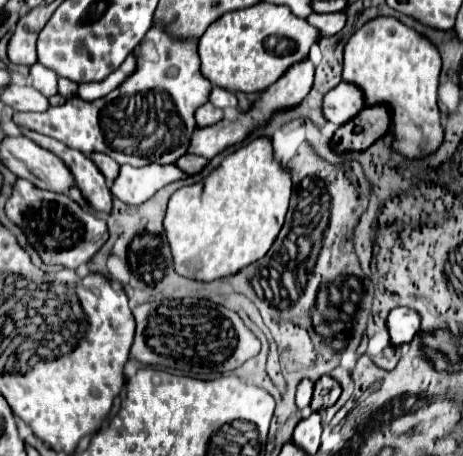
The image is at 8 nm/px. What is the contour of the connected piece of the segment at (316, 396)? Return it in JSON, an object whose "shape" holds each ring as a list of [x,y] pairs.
{"shape":[[[321,376],[315,382],[315,392],[313,392],[313,400],[311,400],[311,410],[319,412],[323,408],[327,408],[329,404],[335,404],[337,398],[341,396],[341,386],[331,378],[331,376]]]}

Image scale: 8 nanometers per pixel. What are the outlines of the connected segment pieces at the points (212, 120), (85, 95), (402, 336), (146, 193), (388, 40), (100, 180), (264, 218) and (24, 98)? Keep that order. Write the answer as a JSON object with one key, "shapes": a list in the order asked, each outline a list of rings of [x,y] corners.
{"shapes":[[[[205,104],[197,110],[195,114],[197,118],[197,124],[203,128],[203,126],[211,126],[211,124],[217,124],[219,120],[223,120],[223,110],[213,106],[213,104]]],[[[129,54],[127,60],[113,74],[109,74],[105,80],[101,80],[101,82],[89,82],[89,84],[79,84],[79,98],[87,100],[87,102],[103,98],[111,90],[115,90],[115,86],[123,84],[123,80],[127,76],[131,76],[133,72],[135,72],[135,54]]],[[[393,308],[387,316],[387,332],[391,338],[391,346],[401,346],[413,340],[419,330],[419,314],[411,308]]],[[[147,164],[143,168],[121,166],[121,172],[119,172],[117,180],[113,182],[111,192],[121,202],[139,206],[139,204],[147,202],[163,186],[177,182],[177,180],[185,180],[185,178],[189,178],[189,174],[179,170],[179,166],[175,166],[175,164],[169,164],[169,166]]],[[[375,18],[367,22],[361,30],[357,30],[347,46],[345,46],[345,64],[343,64],[343,82],[357,84],[363,90],[363,98],[367,106],[385,104],[391,110],[391,130],[395,140],[391,142],[393,152],[417,160],[423,154],[433,154],[443,142],[443,126],[441,126],[441,112],[437,106],[437,84],[441,72],[441,58],[435,46],[419,36],[413,28],[407,28],[397,18]]],[[[19,128],[23,136],[31,138],[33,142],[37,142],[41,148],[47,148],[49,152],[57,154],[73,172],[75,176],[75,184],[77,188],[81,190],[81,194],[87,198],[87,202],[91,204],[93,210],[99,210],[99,212],[105,212],[109,214],[111,212],[111,194],[109,194],[109,188],[105,184],[105,178],[103,174],[99,172],[99,168],[89,160],[89,156],[85,156],[83,152],[79,150],[73,150],[65,144],[61,144],[59,140],[55,138],[49,138],[49,136],[43,136],[39,132],[31,132],[27,128]]],[[[255,138],[225,156],[223,164],[205,180],[179,188],[163,220],[173,268],[179,276],[213,282],[233,276],[267,254],[289,208],[291,176],[273,158],[267,138]]],[[[9,84],[1,90],[1,100],[15,112],[43,112],[49,110],[49,100],[31,86]]]]}

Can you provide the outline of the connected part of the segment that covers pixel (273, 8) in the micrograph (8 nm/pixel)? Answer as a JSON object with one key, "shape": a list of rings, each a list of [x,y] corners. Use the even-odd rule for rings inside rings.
{"shape":[[[259,2],[251,8],[241,8],[223,14],[199,40],[199,58],[203,76],[219,88],[231,92],[263,92],[277,82],[295,62],[309,56],[309,48],[317,44],[321,32],[297,18],[287,6]]]}

